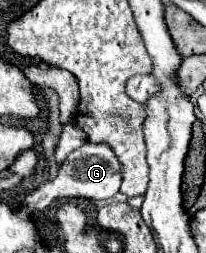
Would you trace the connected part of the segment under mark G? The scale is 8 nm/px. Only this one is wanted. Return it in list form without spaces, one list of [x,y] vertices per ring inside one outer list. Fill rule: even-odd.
[[[83,143],[79,149],[69,153],[65,163],[59,167],[57,177],[53,181],[45,183],[45,185],[39,185],[37,189],[28,193],[23,199],[23,204],[26,210],[32,214],[35,211],[43,211],[55,199],[75,199],[75,197],[83,197],[83,199],[109,199],[115,193],[119,193],[119,185],[121,185],[119,161],[113,155],[111,147],[109,145]]]

